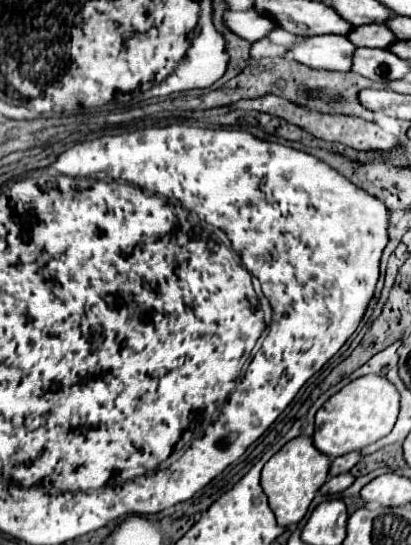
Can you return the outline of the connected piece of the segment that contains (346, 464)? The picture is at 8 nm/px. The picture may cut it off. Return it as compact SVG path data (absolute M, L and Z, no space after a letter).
M346 453L346 455L336 457L336 459L332 461L328 478L336 477L336 475L340 475L340 473L348 473L358 461L360 461L360 453Z

